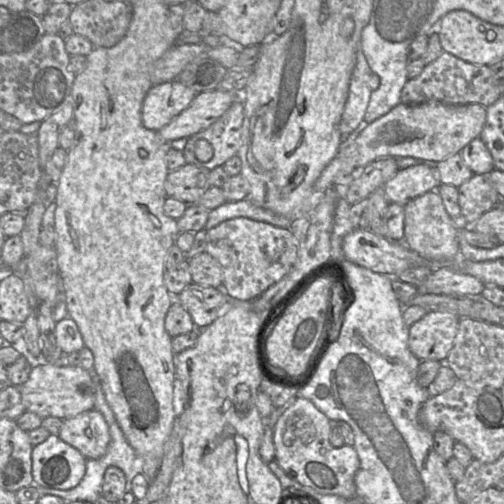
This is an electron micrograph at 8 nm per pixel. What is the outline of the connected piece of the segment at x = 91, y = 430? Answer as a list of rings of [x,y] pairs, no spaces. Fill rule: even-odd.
[[[96,409],[63,420],[58,437],[76,448],[86,459],[99,459],[110,442],[109,427]]]

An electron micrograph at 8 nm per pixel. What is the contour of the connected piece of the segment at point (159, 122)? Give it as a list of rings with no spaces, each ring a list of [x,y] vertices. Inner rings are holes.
[[[177,79],[153,85],[145,95],[141,117],[143,125],[158,131],[185,110],[197,93]]]

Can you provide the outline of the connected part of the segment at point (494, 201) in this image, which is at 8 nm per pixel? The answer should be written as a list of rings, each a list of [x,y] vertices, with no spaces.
[[[474,174],[458,187],[458,202],[466,222],[472,225],[484,213],[501,202],[488,174]]]

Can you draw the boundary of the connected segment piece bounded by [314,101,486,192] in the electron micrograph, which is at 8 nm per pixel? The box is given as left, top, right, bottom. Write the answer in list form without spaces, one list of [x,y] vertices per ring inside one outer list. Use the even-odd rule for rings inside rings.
[[[428,101],[409,105],[400,103],[375,121],[364,124],[342,141],[337,155],[321,172],[314,184],[316,191],[324,192],[330,186],[343,189],[354,175],[368,164],[384,157],[414,157],[424,163],[437,164],[460,153],[474,138],[478,138],[486,120],[486,108],[480,104],[449,105]]]

